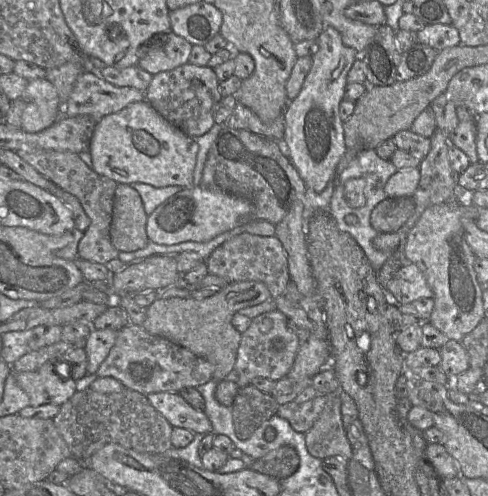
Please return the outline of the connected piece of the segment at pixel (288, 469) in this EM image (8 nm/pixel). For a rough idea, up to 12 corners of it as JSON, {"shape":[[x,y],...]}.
{"shape":[[290,446],[255,460],[250,469],[278,480],[299,468],[297,451]]}

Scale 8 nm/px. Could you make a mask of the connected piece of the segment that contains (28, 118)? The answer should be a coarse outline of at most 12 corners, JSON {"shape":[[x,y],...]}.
{"shape":[[28,81],[21,124],[40,132],[62,115],[57,89]]}

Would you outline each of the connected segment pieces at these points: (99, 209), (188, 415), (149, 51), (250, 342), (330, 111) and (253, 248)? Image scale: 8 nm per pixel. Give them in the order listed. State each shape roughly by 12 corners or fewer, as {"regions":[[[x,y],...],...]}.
{"regions":[[[18,150],[57,187],[75,196],[90,225],[78,258],[117,259],[111,243],[118,183],[78,154]],[[177,392],[147,394],[173,426],[195,434],[213,432],[204,411]],[[173,31],[138,49],[152,75],[189,62],[192,44]],[[275,309],[241,333],[239,388],[287,377],[299,347]],[[325,26],[280,144],[319,193],[347,149],[339,104],[360,55]],[[241,233],[214,249],[208,273],[264,283],[272,299],[290,281],[274,236]]]}

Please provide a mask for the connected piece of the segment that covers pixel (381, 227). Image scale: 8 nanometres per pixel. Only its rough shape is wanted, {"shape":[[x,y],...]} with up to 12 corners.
{"shape":[[413,197],[386,198],[371,212],[379,233],[397,232],[415,209]]}

